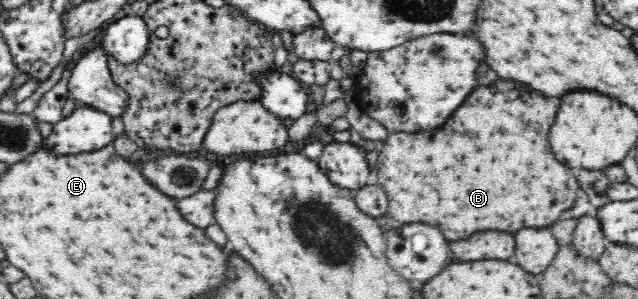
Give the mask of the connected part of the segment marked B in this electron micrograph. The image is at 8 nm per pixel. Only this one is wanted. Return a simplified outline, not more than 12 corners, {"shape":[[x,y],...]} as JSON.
{"shape":[[478,87],[436,131],[389,133],[400,223],[456,241],[556,223],[578,181],[562,101]]}

